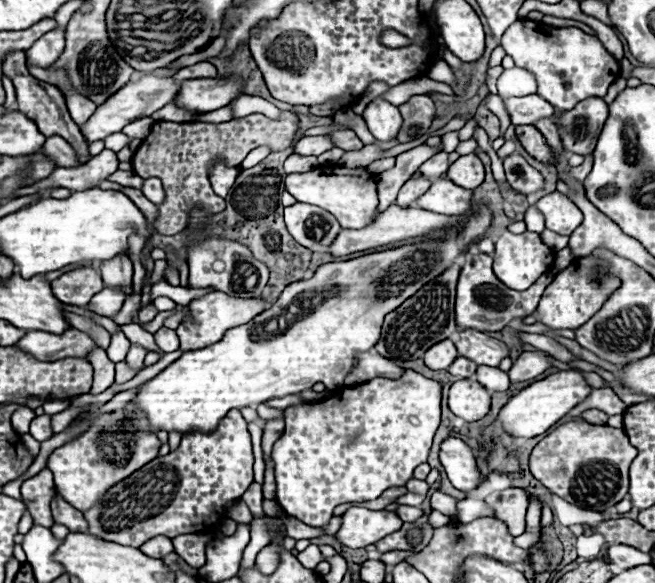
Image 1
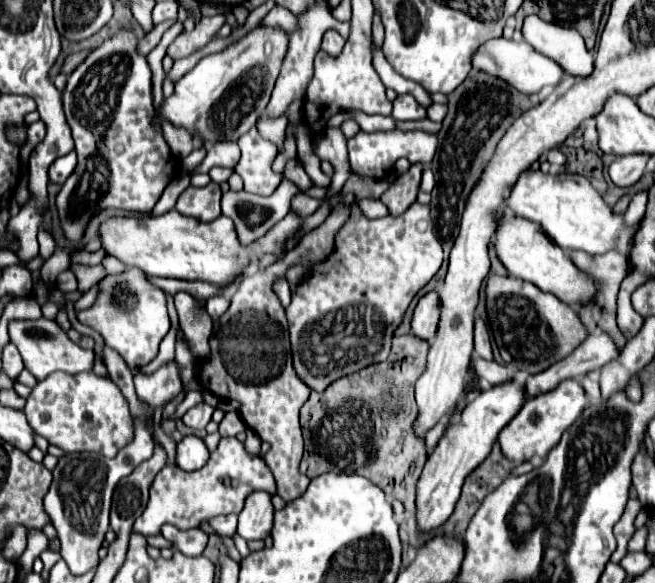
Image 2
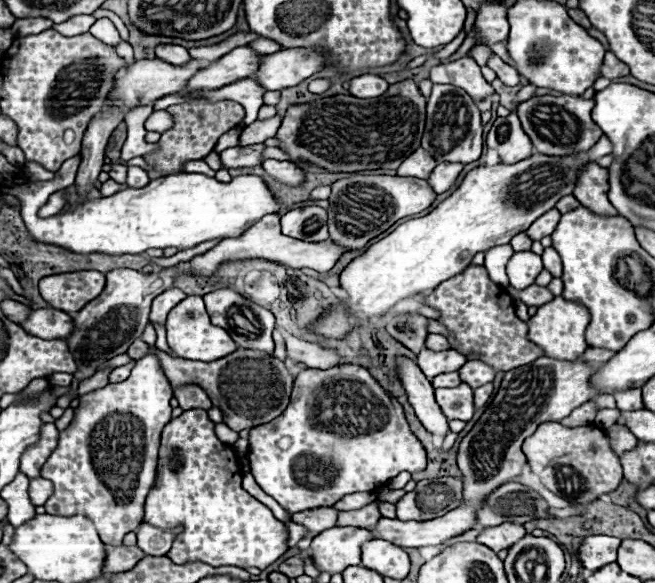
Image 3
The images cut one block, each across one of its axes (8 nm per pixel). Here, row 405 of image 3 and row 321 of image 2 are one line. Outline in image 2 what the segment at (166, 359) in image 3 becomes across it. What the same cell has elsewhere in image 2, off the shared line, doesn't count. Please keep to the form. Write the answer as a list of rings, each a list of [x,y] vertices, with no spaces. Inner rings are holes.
[[[352,174],[342,194],[354,194],[354,202],[338,202],[330,216],[314,230],[306,232],[302,240],[278,262],[256,270],[252,276],[246,276],[238,286],[236,292],[230,298],[230,308],[214,320],[212,336],[210,336],[210,358],[198,362],[198,382],[202,390],[216,394],[220,400],[236,400],[240,404],[238,414],[246,422],[250,430],[254,430],[264,442],[270,444],[270,450],[264,454],[264,462],[272,470],[276,484],[278,484],[278,496],[282,500],[294,500],[308,488],[308,476],[300,474],[300,460],[304,454],[304,442],[298,422],[298,410],[308,400],[310,388],[300,380],[300,376],[294,370],[292,364],[292,352],[290,352],[290,340],[288,340],[288,318],[286,310],[280,304],[280,298],[274,292],[274,284],[282,278],[286,278],[286,272],[292,266],[300,266],[304,262],[320,264],[324,262],[330,252],[334,252],[334,238],[338,230],[348,220],[352,206],[358,206],[362,198],[378,200],[386,190],[390,188],[388,180],[372,180]]]

